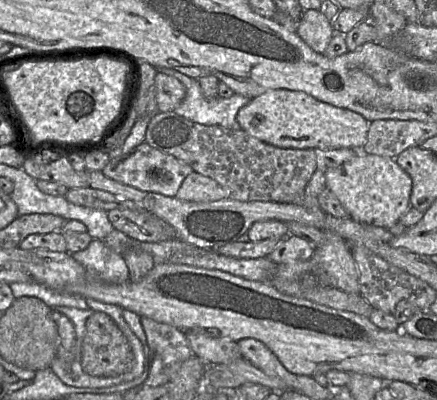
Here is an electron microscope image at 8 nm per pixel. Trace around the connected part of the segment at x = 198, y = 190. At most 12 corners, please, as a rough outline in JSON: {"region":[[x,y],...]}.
{"region":[[192,172],[176,198],[211,202],[226,198],[215,180]]}

